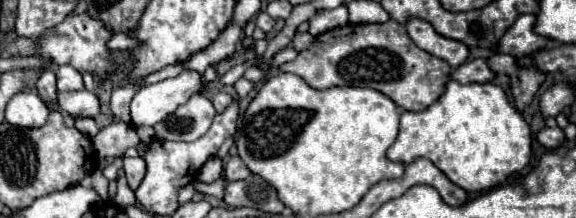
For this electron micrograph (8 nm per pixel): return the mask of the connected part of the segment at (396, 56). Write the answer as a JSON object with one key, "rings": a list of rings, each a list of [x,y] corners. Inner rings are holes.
{"rings":[[[395,20],[383,24],[347,24],[329,30],[315,40],[321,42],[313,42],[307,50],[299,52],[293,62],[281,64],[279,72],[297,74],[317,90],[331,86],[373,88],[389,96],[403,110],[413,112],[421,112],[437,102],[451,76],[451,66],[415,46],[405,26],[399,26]]]}

